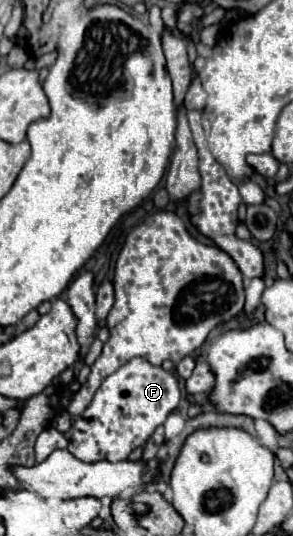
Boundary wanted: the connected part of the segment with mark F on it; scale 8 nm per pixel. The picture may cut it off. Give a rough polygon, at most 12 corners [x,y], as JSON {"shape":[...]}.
{"shape":[[135,357],[103,379],[67,451],[123,461],[179,405],[173,373]]}

